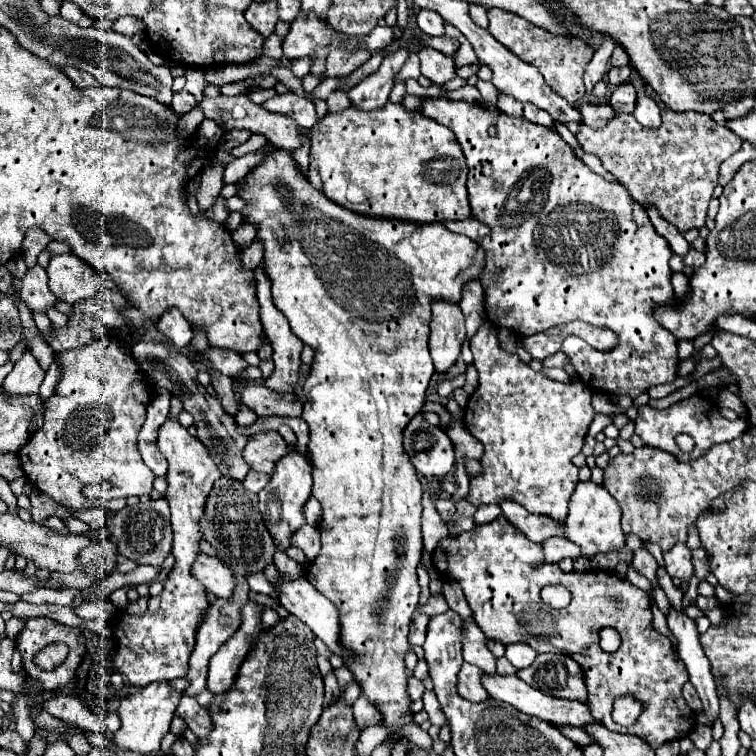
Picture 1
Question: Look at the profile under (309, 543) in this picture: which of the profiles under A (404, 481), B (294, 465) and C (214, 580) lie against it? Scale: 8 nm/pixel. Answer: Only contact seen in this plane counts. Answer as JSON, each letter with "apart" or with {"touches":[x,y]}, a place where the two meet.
{"A":{"touches":[320,542]},"B":{"touches":[294,533]},"C":"apart"}

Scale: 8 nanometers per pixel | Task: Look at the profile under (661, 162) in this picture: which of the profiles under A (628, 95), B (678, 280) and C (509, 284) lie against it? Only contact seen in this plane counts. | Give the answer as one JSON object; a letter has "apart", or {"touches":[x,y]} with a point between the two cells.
{"A":{"touches":[624,112]},"B":"apart","C":{"touches":[627,191]}}

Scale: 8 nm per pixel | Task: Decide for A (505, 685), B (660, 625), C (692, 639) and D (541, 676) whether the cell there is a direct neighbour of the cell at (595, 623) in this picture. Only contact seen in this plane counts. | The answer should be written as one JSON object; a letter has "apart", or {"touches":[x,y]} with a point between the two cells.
{"A":{"touches":[589,711]},"B":{"touches":[659,632]},"C":{"touches":[682,665]},"D":{"touches":[579,669]}}

